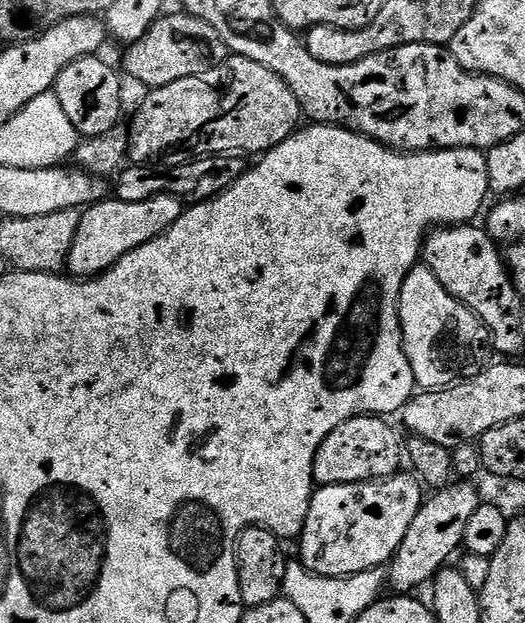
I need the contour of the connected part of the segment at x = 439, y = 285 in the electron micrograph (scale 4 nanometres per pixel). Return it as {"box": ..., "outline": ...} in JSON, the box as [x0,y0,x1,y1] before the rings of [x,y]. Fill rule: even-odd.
{"box":[399,262,487,390],"outline":[[[423,262],[418,263],[411,274],[407,274],[407,282],[403,282],[399,314],[407,362],[411,362],[413,379],[421,390],[440,390],[458,383],[469,359],[480,354],[481,343],[484,345],[487,340],[476,314],[466,304],[447,294],[447,290],[443,290],[443,282],[439,282]]]}

